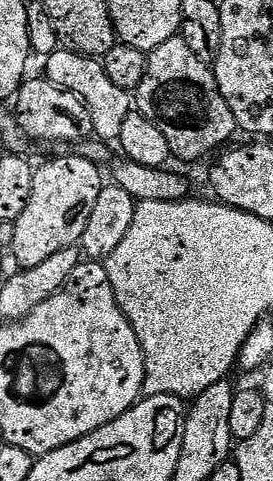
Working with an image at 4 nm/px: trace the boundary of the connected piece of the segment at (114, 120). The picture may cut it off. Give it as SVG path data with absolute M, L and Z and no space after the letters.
M61 47L46 57L45 65L47 65L46 80L77 95L77 99L83 104L89 125L91 121L91 129L95 132L92 134L104 143L118 142L121 126L125 124L125 115L133 111L133 97L128 90L116 87L109 80L109 75L105 75L102 60L86 57L71 49Z

